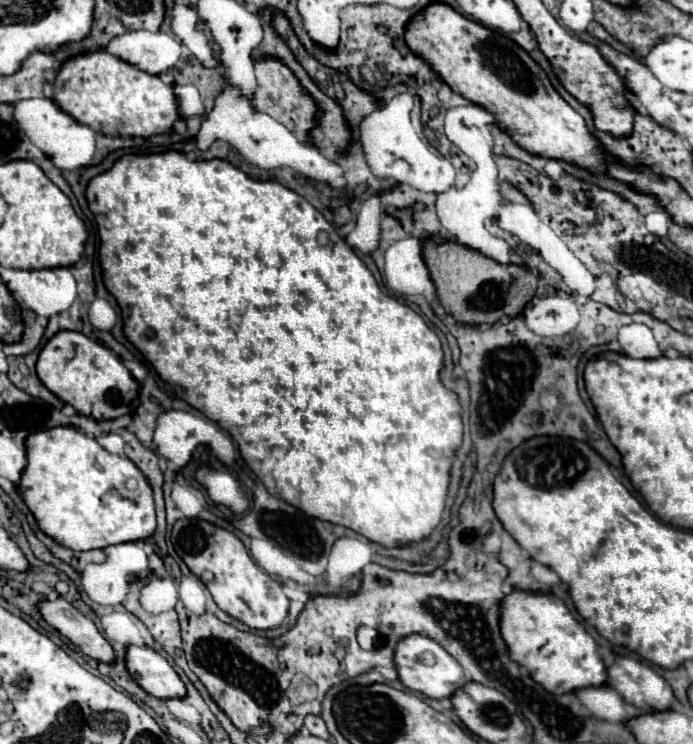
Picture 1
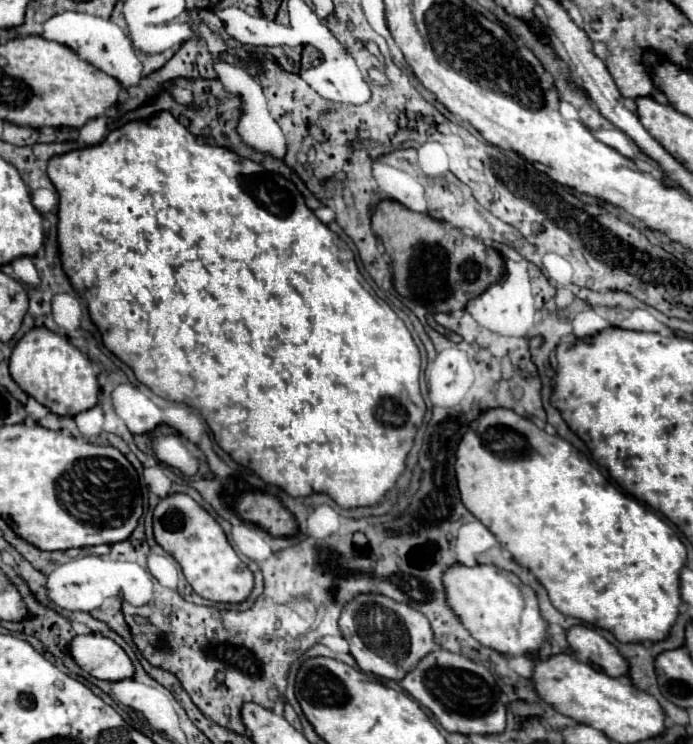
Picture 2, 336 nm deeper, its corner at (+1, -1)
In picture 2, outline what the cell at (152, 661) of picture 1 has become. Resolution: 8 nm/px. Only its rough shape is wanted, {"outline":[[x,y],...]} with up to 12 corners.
{"outline":[[101,634],[75,636],[69,652],[85,672],[135,676],[125,650]]}

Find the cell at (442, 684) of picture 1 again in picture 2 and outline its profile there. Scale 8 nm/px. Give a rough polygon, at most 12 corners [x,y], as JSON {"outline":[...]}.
{"outline":[[379,594],[339,626],[359,668],[403,680],[437,646],[421,612]]}

